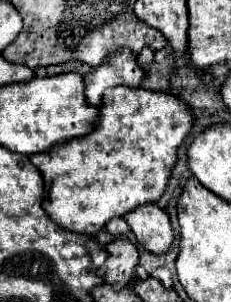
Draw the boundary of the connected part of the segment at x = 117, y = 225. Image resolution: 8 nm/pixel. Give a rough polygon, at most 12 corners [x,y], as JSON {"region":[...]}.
{"region":[[122,217],[108,221],[108,233],[122,237],[128,233],[128,223]]}

